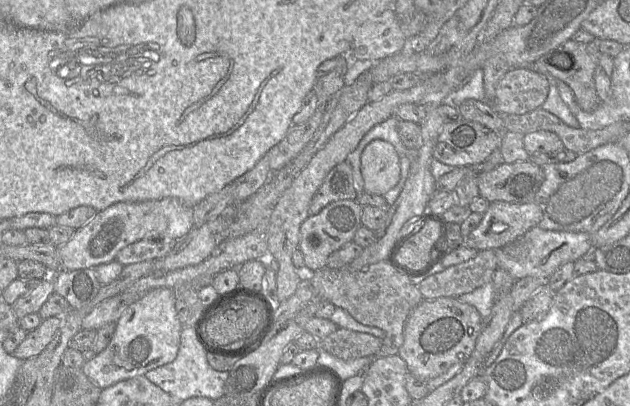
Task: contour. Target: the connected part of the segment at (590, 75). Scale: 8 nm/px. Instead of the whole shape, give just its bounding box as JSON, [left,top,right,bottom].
[520,39,601,112]

